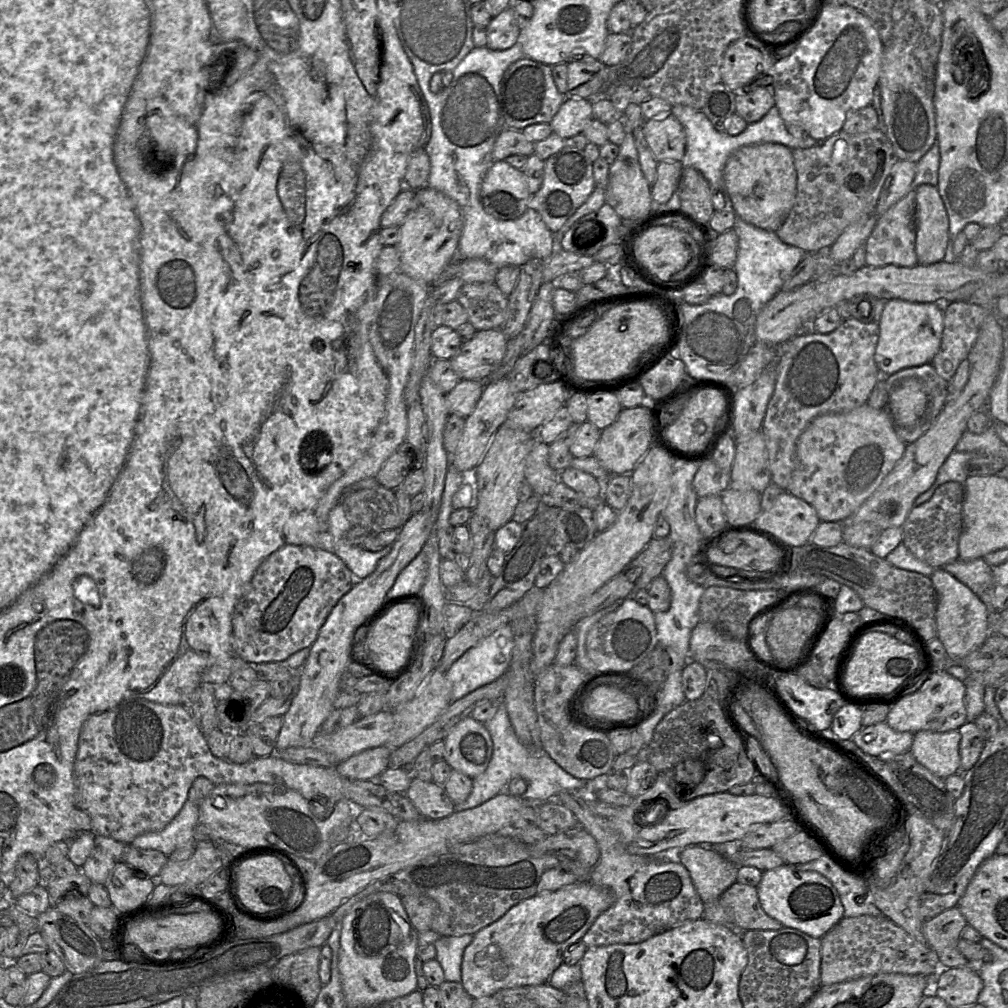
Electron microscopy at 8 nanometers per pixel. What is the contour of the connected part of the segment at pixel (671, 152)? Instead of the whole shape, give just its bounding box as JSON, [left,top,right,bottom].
[643,113,686,162]

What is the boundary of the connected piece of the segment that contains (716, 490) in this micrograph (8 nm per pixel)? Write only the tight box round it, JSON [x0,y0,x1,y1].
[693,458,730,498]

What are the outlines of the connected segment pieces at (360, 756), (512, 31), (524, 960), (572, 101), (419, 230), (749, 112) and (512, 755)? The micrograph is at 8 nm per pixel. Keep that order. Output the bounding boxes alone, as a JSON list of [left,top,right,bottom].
[[335,746,391,780],[486,7,520,50],[462,882,614,999],[550,97,593,139],[395,186,464,286],[735,85,775,124],[454,699,586,811]]

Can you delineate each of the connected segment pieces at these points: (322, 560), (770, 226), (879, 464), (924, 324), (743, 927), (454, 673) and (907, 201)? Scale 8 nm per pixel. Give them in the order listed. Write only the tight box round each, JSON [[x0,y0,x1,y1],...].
[[231,545,353,663],[723,143,797,232],[784,403,906,521],[874,299,944,376],[718,882,783,931],[446,626,514,701],[864,187,918,267]]

